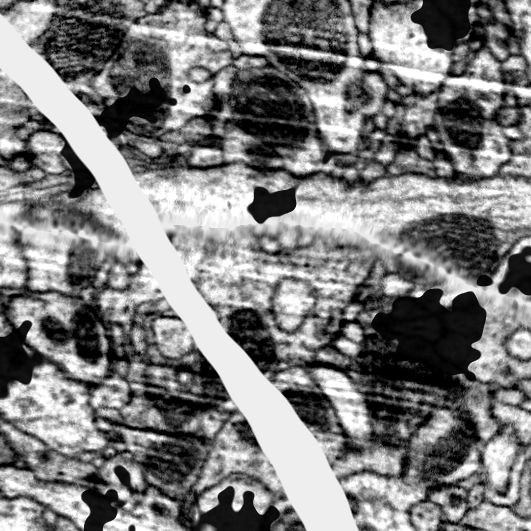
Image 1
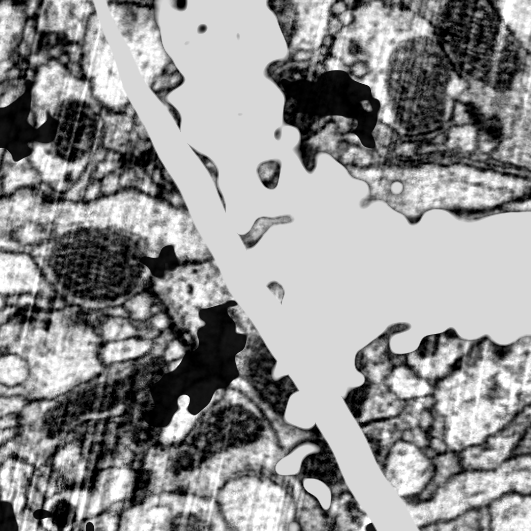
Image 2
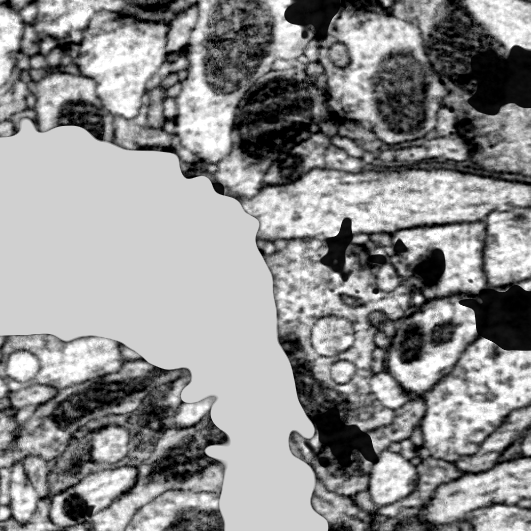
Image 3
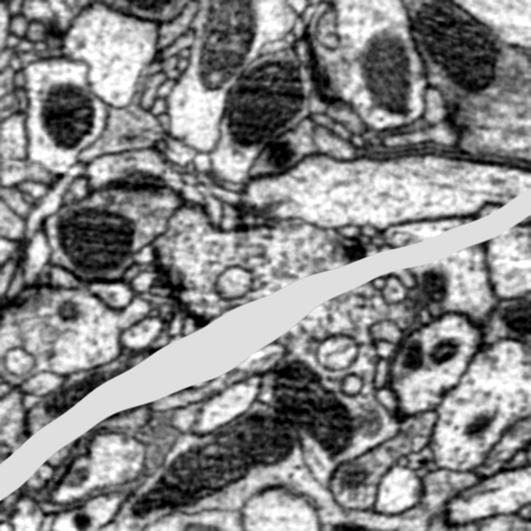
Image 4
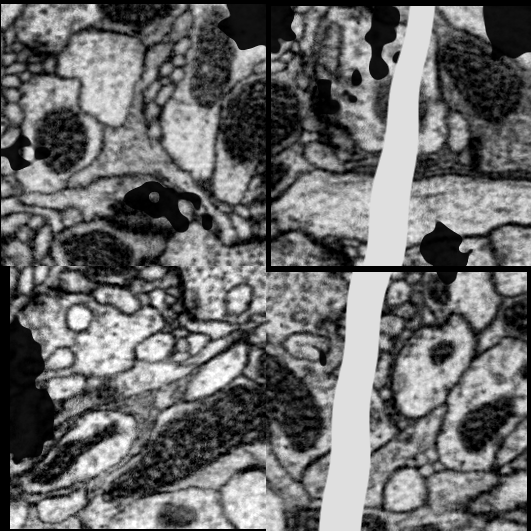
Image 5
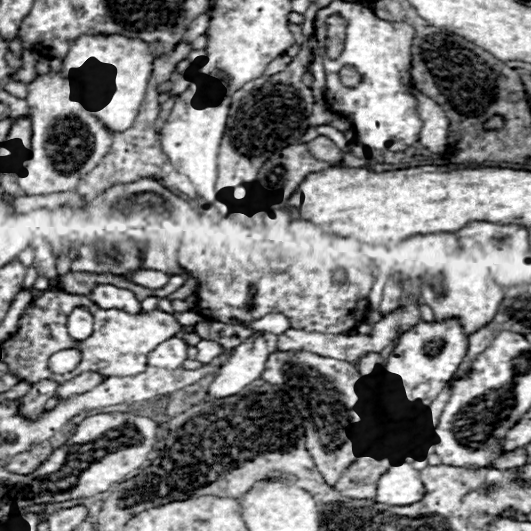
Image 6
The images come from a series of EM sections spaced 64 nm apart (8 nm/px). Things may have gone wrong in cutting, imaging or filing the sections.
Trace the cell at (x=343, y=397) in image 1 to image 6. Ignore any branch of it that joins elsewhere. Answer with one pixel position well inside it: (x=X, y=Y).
(x=245, y=366)

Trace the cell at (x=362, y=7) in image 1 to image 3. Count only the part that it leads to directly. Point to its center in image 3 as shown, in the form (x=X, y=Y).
(x=179, y=35)

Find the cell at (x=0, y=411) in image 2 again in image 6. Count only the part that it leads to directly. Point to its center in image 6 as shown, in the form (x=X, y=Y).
(x=79, y=386)

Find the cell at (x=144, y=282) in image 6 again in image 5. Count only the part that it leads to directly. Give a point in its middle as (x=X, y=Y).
(x=153, y=273)

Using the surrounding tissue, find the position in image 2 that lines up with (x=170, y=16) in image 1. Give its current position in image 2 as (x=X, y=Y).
(x=389, y=10)

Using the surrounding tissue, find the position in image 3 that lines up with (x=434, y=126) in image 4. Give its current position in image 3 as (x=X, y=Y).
(x=443, y=141)

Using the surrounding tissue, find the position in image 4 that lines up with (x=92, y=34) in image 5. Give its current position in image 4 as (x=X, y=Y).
(x=98, y=18)

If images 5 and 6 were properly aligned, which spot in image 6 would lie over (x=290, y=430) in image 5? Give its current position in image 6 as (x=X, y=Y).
(x=321, y=429)

